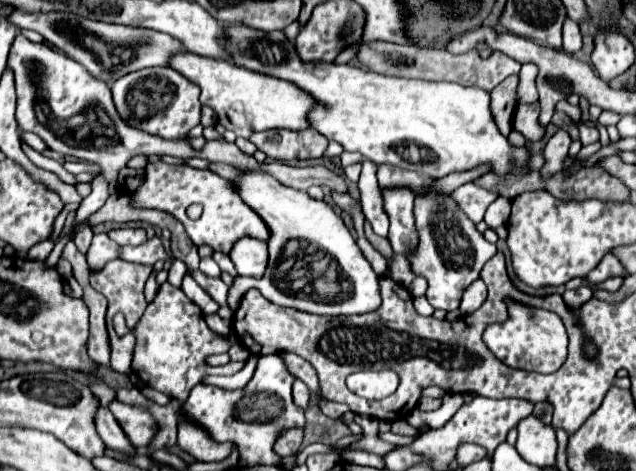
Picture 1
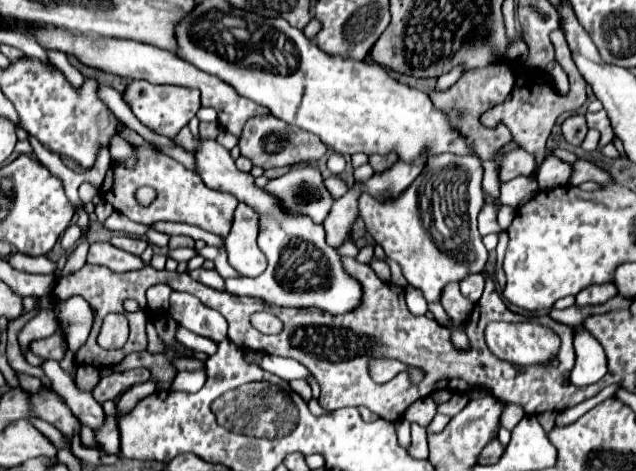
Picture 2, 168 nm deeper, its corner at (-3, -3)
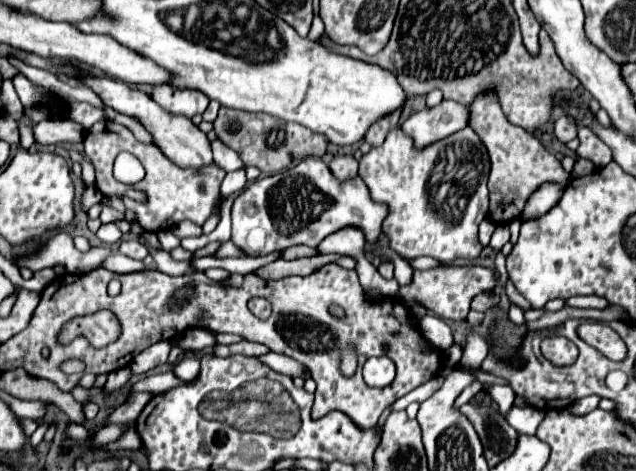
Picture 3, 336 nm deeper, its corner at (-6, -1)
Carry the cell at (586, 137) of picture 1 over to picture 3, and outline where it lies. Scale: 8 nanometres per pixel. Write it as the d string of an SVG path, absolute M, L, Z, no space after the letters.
M560 117L556 123L554 123L554 133L556 133L556 137L560 139L560 141L564 141L564 143L568 143L568 141L572 141L574 137L576 137L576 131L578 127L576 127L576 123L574 123L574 119L570 119L570 117Z

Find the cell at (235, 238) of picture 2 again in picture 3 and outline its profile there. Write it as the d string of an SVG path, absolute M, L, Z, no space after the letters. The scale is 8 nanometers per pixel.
M304 159L296 167L288 169L286 173L276 173L266 179L260 177L244 189L244 193L232 205L232 243L238 245L238 249L244 251L244 255L258 257L258 255L270 255L274 251L280 251L292 245L316 247L326 235L346 225L360 227L366 233L366 241L374 243L382 231L380 225L386 215L388 215L386 205L370 199L368 187L360 177L352 181L338 181L322 159Z

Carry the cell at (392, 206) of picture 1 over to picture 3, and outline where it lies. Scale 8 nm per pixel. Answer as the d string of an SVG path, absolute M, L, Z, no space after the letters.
M442 101L436 107L426 107L412 113L404 123L402 131L412 137L414 149L424 149L468 125L468 109L456 101Z

